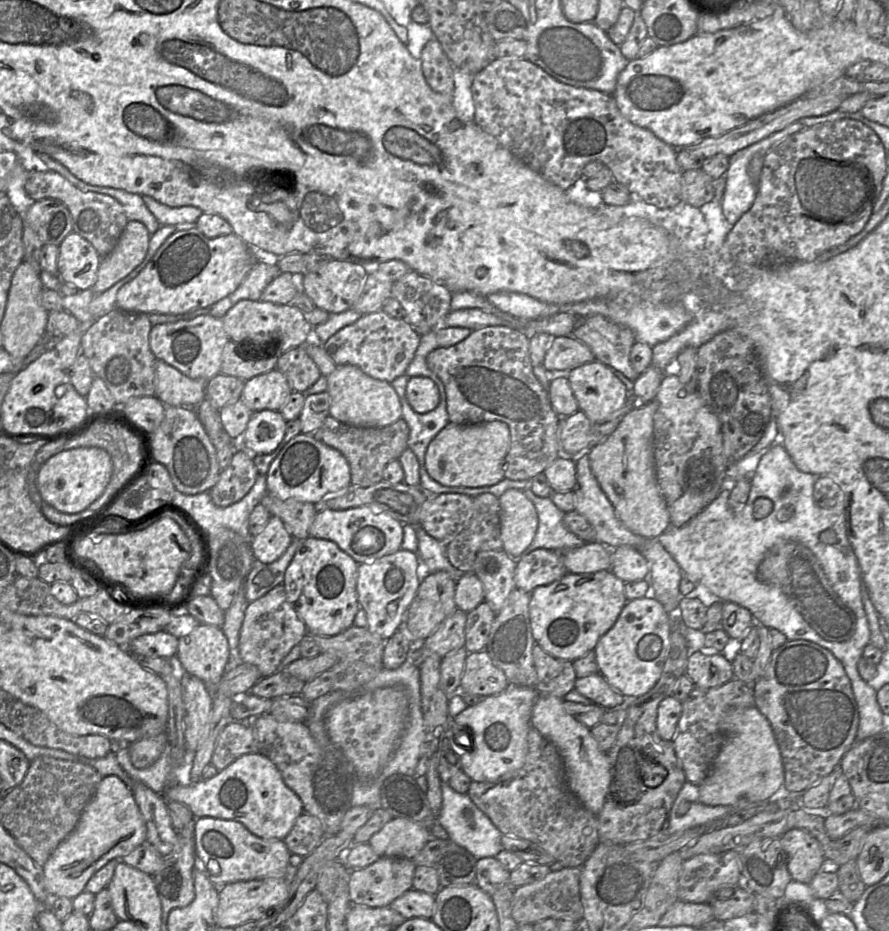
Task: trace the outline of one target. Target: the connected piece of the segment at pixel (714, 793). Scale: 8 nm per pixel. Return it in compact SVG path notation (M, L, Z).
M757 707L746 708L741 725L724 741L711 770L699 787L699 801L708 806L732 806L740 798L767 801L782 786L784 767L770 722Z

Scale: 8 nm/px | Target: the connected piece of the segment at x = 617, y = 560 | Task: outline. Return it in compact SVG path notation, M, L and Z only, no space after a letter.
M619 546L612 550L610 569L623 582L649 579L649 566L646 558L632 546Z

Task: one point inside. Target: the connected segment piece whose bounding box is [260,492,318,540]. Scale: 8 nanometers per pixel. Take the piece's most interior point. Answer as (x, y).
(297, 516)

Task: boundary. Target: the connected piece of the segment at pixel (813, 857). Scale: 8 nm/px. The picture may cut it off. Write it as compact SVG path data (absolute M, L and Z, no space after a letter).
M792 828L780 837L792 880L809 884L825 860L820 843L807 831Z

